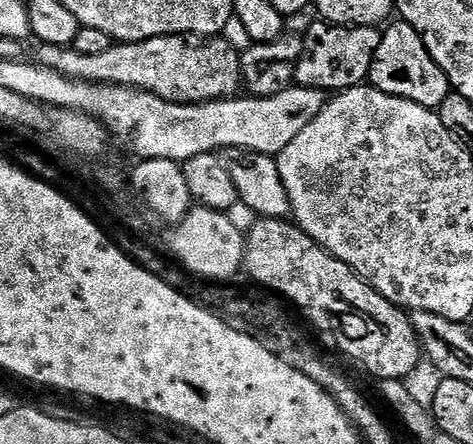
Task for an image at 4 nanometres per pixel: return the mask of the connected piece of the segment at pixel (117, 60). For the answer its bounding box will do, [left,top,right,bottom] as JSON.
[36,34,243,102]

